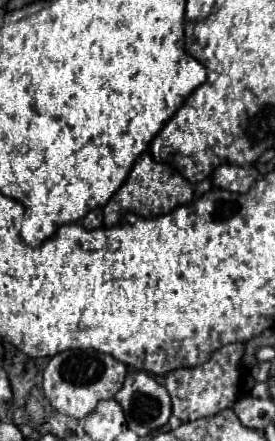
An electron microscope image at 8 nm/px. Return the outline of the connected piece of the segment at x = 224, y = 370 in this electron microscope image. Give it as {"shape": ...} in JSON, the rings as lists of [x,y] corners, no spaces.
{"shape":[[[232,343],[218,349],[210,361],[192,369],[176,369],[166,375],[166,389],[172,397],[172,411],[182,423],[196,421],[202,417],[212,417],[226,407],[232,407],[240,391],[240,357],[244,345]]]}

